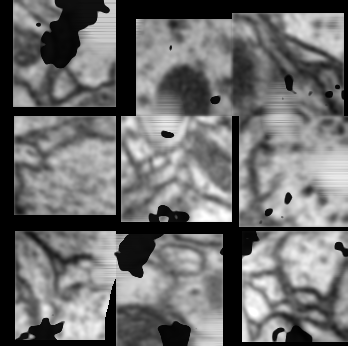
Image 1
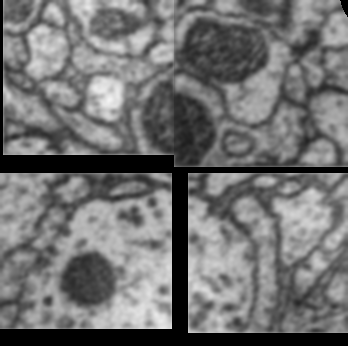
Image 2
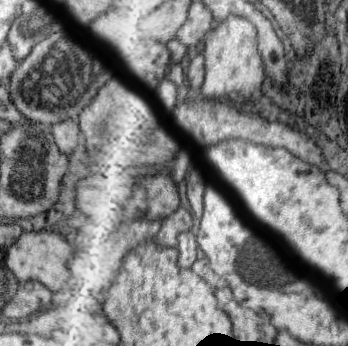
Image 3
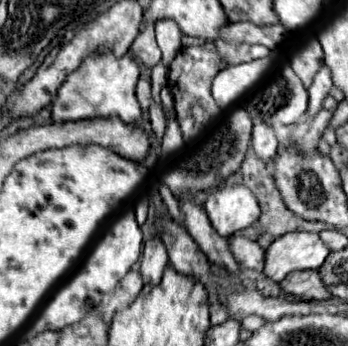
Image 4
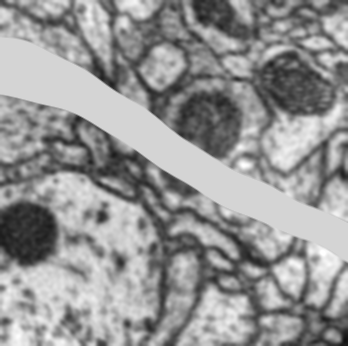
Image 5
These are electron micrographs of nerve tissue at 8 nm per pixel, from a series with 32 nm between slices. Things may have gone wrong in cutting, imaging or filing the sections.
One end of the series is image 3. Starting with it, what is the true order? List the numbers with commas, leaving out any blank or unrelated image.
3, 1, 5, 2, 4

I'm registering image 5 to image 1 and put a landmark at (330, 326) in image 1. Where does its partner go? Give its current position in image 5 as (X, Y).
(207, 250)

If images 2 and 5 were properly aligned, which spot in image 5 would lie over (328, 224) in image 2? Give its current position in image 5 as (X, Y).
(234, 338)

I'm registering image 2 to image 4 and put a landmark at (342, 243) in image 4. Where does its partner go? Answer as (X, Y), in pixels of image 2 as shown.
(47, 6)

